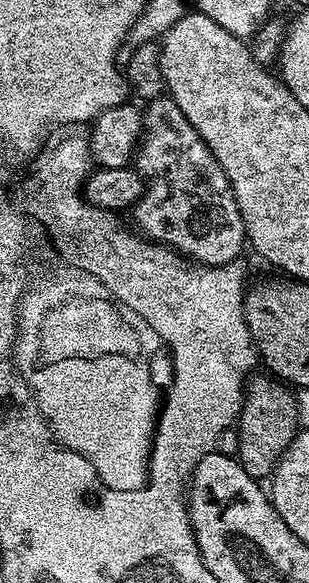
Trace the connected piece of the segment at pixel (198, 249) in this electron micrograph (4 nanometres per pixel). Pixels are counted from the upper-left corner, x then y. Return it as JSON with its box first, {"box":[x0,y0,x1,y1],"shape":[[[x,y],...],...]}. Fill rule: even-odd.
{"box":[131,96,246,266],"shape":[[[168,96],[154,98],[144,107],[145,129],[141,131],[141,145],[135,155],[135,169],[145,179],[145,191],[131,211],[132,225],[144,237],[170,246],[172,250],[186,257],[191,262],[203,266],[222,266],[242,257],[246,249],[245,225],[235,204],[235,196],[223,168],[207,148],[207,144],[195,132],[195,128],[179,112],[179,104]]]}

